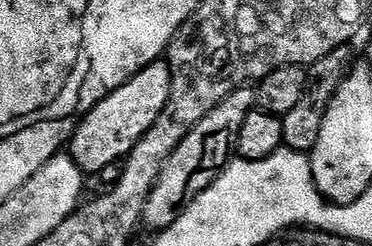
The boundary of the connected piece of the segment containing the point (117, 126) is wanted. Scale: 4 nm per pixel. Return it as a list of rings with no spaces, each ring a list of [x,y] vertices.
[[[167,60],[155,61],[138,75],[134,75],[122,87],[118,87],[106,99],[97,103],[82,118],[72,135],[70,156],[85,175],[99,175],[102,167],[110,163],[124,161],[128,152],[139,143],[142,135],[154,127],[158,115],[166,107],[172,90],[172,72]]]

